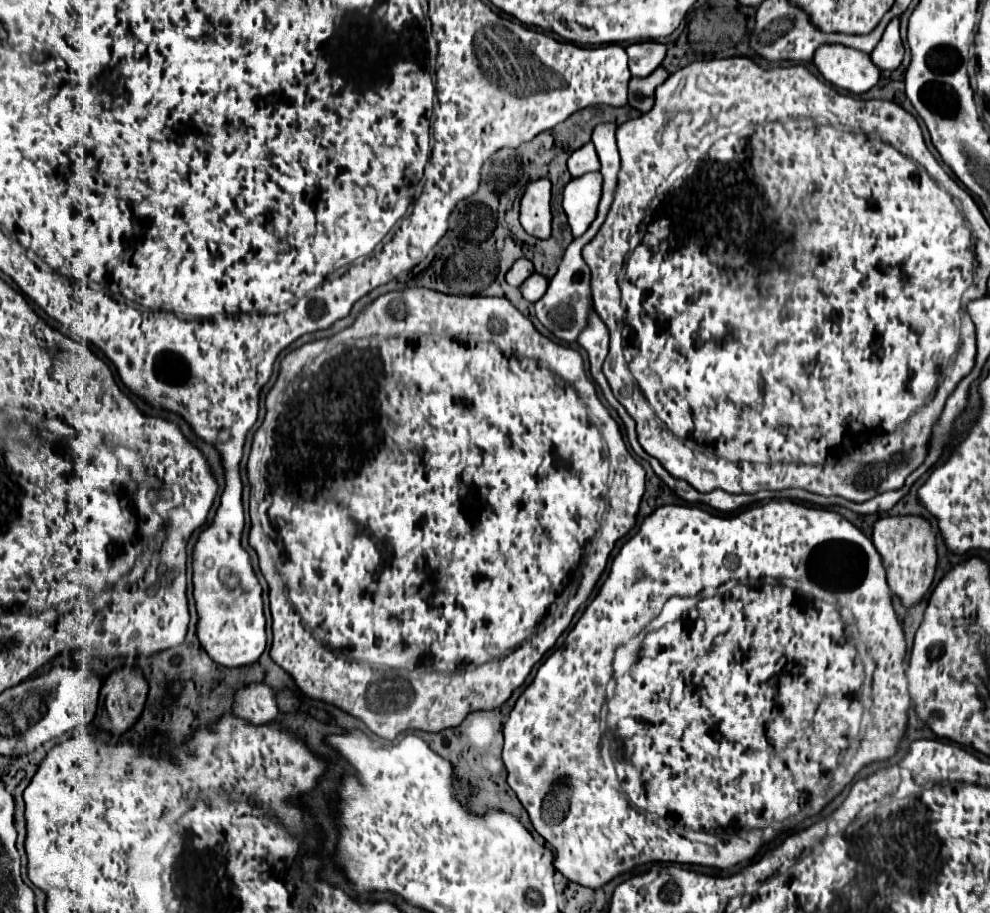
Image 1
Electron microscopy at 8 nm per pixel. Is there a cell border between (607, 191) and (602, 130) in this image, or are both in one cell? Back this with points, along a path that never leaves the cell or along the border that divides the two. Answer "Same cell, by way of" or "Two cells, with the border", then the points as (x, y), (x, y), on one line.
Same cell, by way of (616, 167)

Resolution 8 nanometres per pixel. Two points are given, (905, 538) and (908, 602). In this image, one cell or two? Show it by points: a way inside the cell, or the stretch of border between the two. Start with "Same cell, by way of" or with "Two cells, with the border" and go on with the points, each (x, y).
Same cell, by way of (916, 591)

